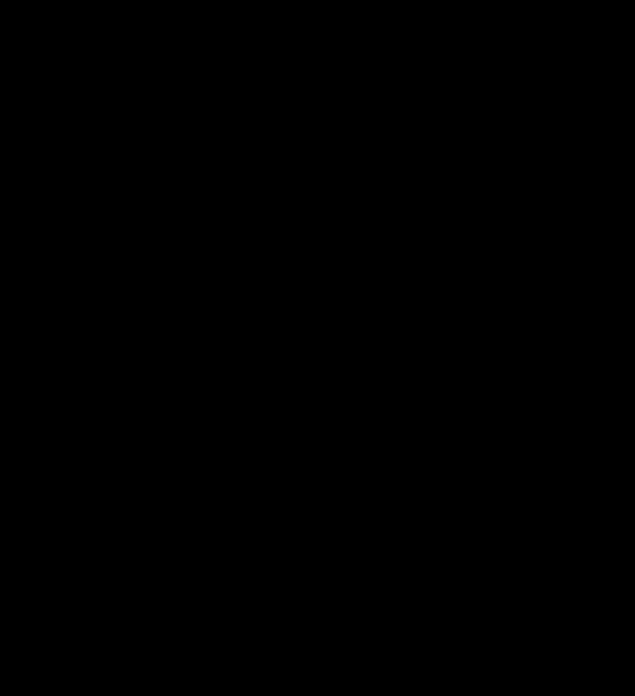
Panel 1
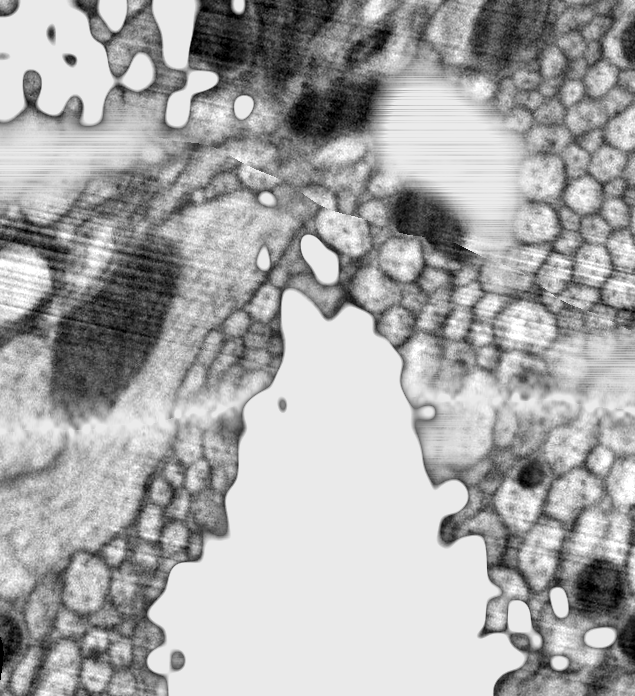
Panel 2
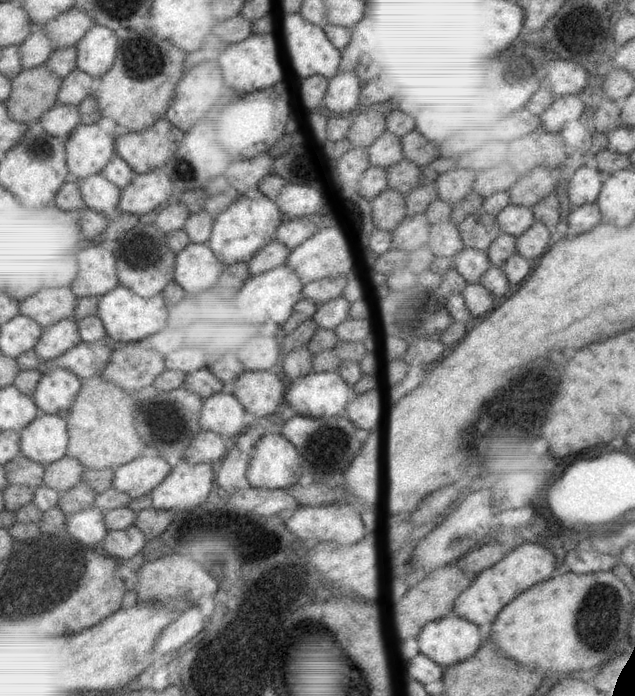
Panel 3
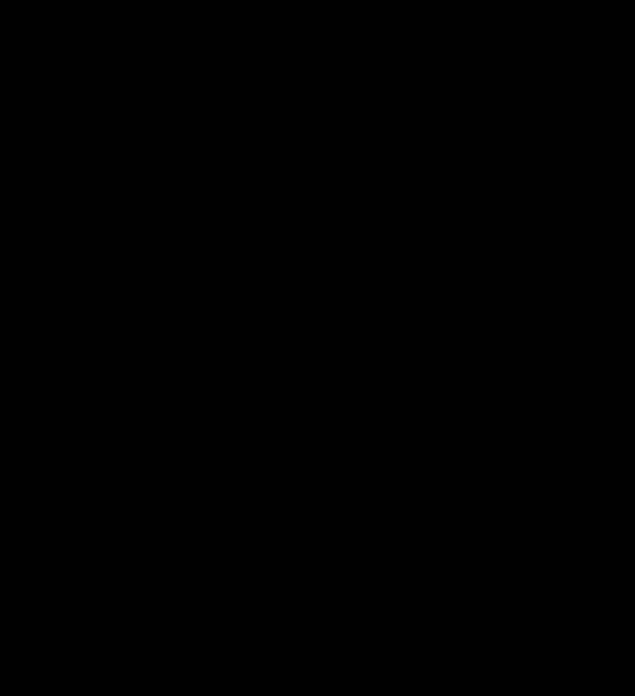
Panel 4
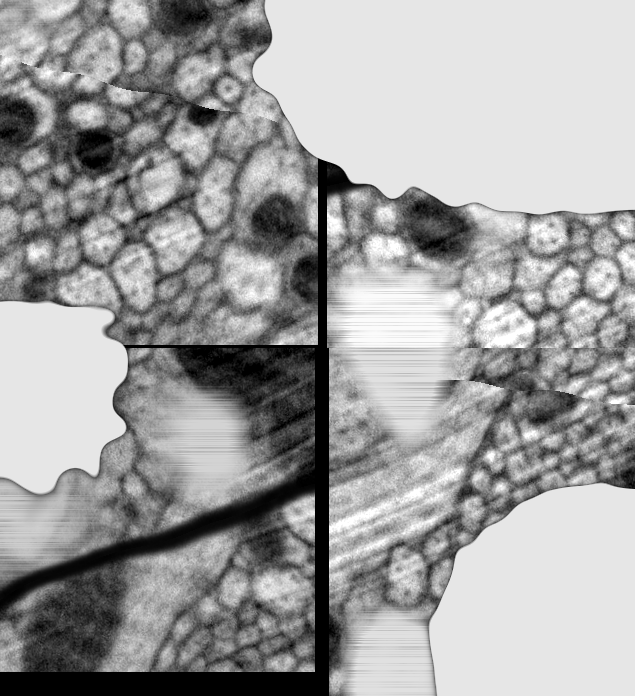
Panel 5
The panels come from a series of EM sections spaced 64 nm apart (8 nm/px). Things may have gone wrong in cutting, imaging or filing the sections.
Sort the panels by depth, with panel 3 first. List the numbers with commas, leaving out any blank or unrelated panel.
3, 5, 2

